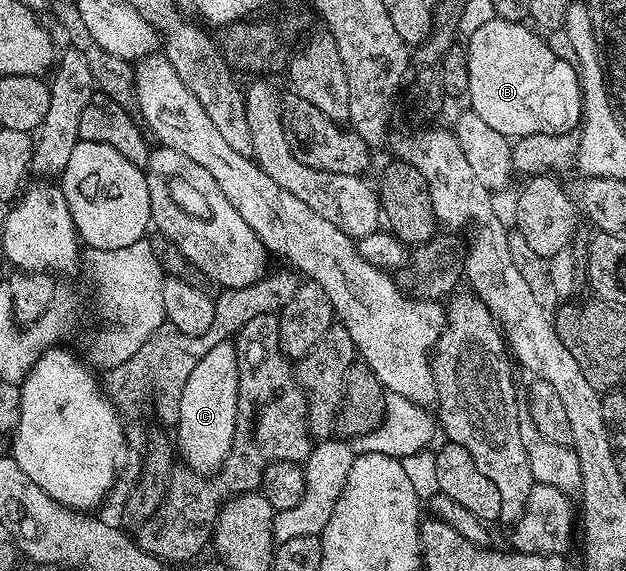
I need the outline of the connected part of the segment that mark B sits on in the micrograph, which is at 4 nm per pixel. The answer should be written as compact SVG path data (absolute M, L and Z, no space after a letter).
M493 18L467 39L468 73L471 78L467 99L471 101L470 108L491 129L498 130L508 139L576 130L581 120L580 76L576 66L567 62L557 51L556 54L540 34L537 36L527 28L526 24Z

